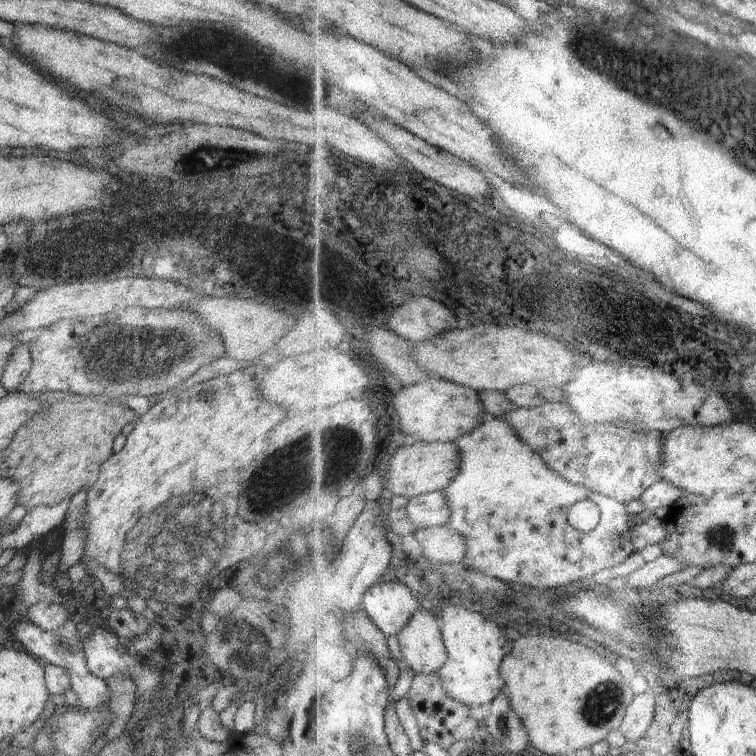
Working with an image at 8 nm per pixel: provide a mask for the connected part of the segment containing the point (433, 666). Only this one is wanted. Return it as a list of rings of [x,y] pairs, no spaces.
[[[446,607],[441,612],[441,618],[436,618],[430,610],[426,610],[426,608],[422,608],[422,610],[418,610],[416,612],[416,616],[412,618],[412,622],[408,624],[408,626],[404,629],[402,634],[398,634],[397,639],[399,642],[399,649],[401,650],[404,657],[404,665],[402,671],[400,672],[400,678],[402,678],[402,672],[406,672],[406,670],[412,669],[414,672],[414,682],[416,682],[416,676],[418,674],[438,674],[440,678],[442,678],[442,674],[440,674],[440,670],[446,666],[446,663],[449,659],[448,648],[446,646],[446,636],[444,636],[444,622],[446,622],[446,610],[450,607]]]

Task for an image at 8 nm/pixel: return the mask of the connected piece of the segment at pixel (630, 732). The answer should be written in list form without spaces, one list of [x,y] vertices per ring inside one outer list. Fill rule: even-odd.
[[[647,690],[634,699],[620,729],[626,734],[630,742],[640,744],[640,741],[650,732],[655,716],[656,698],[650,690]]]

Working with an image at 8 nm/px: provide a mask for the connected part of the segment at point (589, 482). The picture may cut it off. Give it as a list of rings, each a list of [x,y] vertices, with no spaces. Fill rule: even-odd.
[[[545,401],[534,408],[512,409],[503,418],[524,442],[542,455],[554,472],[576,486],[629,503],[642,499],[651,486],[665,480],[667,436],[664,432],[636,432],[619,422],[583,423],[564,402]]]

